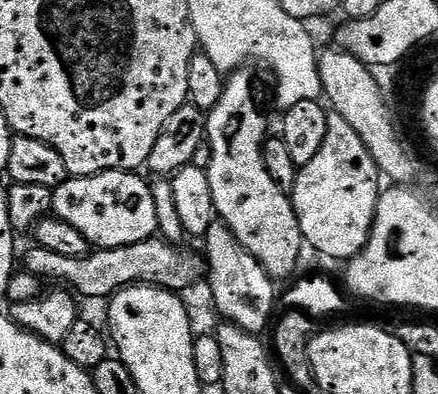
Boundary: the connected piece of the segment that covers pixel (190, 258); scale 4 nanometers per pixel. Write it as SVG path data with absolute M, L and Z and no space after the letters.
M152 237L124 247L108 247L95 249L90 254L79 258L77 256L61 256L52 250L38 245L31 245L27 252L22 252L21 267L30 275L36 275L39 280L64 279L66 286L72 292L84 295L87 299L103 299L123 290L124 287L150 283L163 287L167 291L184 293L194 283L204 282L207 265L202 254L194 255L191 251L182 251L182 246L167 242L162 237Z

